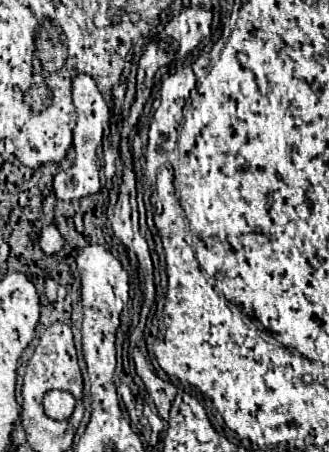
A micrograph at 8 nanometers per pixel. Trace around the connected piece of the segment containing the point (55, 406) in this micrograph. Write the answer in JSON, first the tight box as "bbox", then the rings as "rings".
{"bbox":[44,391,74,419],"rings":[[[50,391],[44,397],[44,409],[46,415],[52,419],[68,419],[74,411],[74,397],[66,391]]]}

